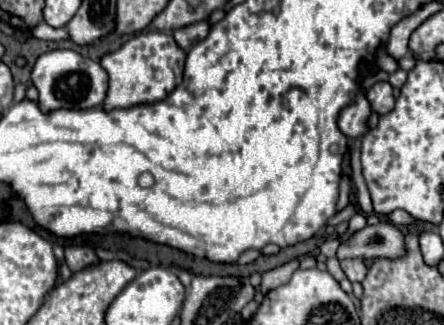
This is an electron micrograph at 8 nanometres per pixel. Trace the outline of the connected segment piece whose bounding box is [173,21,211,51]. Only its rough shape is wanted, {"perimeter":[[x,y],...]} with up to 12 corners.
{"perimeter":[[209,21],[177,29],[173,33],[181,49],[189,51],[207,37]]}

